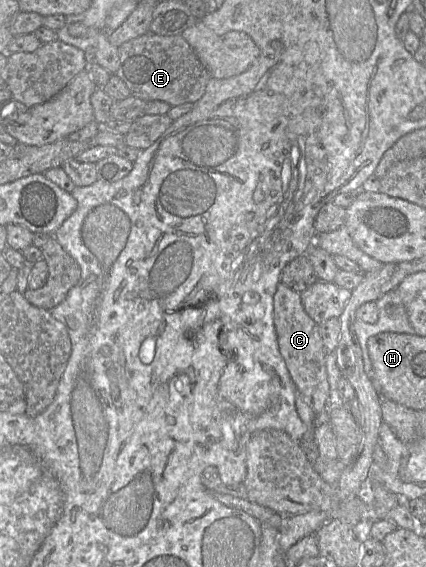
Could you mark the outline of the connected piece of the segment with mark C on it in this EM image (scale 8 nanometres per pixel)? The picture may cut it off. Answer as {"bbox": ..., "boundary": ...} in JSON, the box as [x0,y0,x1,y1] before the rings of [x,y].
{"bbox":[273,283,330,417],"boundary":[[[279,283],[273,298],[273,318],[278,348],[298,393],[312,409],[315,417],[325,412],[330,386],[326,369],[326,348],[320,327],[305,311],[300,293]]]}

